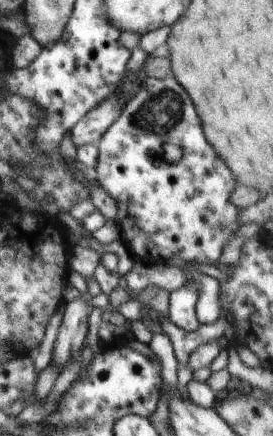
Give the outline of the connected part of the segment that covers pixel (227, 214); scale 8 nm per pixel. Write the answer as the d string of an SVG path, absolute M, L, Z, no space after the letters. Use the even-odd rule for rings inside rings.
M147 76L144 81L141 81L139 90L128 100L124 111L121 116L107 129L107 132L101 137L98 148L98 163L93 169L93 175L99 182L99 186L105 189L111 198L115 199L117 205L117 218L116 222L123 226L123 232L125 232L125 213L129 214L129 220L133 221L133 224L127 226L127 248L131 248L131 252L135 252L133 257L139 256L139 260L142 262L151 263L163 263L169 258L178 258L181 261L188 261L189 263L199 264L212 264L218 262L221 256L221 251L227 243L233 238L232 234L238 232L240 224L240 208L236 207L230 197L232 192L238 187L237 179L232 173L232 170L224 164L224 160L220 157L220 154L209 144L206 139L203 128L201 128L201 120L193 108L193 102L191 98L187 98L185 90L179 86L177 79L174 76L169 76L164 79L156 79L155 77ZM172 141L181 144L183 148L183 160L179 161L179 164L167 164L162 157L162 142Z

